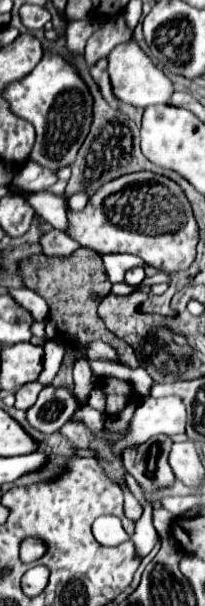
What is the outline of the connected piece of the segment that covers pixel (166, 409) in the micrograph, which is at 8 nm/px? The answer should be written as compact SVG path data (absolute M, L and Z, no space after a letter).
M164 396L164 398L146 398L142 406L138 406L128 434L116 444L116 454L124 452L124 446L138 446L150 436L162 434L184 434L186 426L186 408L182 398Z

